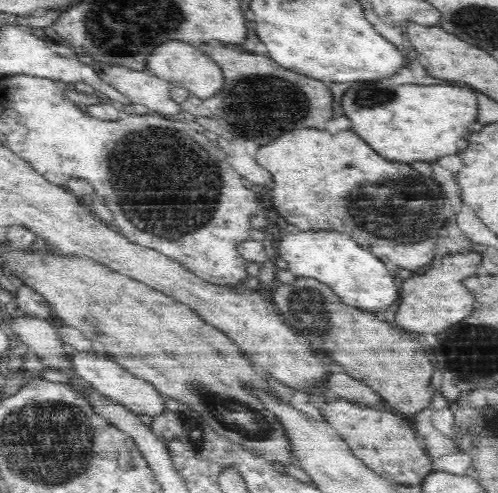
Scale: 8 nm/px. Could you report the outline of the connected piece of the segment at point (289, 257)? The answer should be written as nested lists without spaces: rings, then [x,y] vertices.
[[[300,230],[281,236],[277,243],[280,258],[287,262],[287,269],[297,278],[315,278],[329,286],[348,306],[362,310],[384,310],[398,300],[398,288],[392,278],[393,270],[376,258],[367,248],[350,240],[336,230]]]

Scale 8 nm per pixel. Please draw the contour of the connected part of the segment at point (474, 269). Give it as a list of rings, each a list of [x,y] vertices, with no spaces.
[[[470,251],[468,254],[456,253],[442,257],[435,263],[434,270],[428,270],[426,274],[416,274],[408,280],[404,280],[400,292],[400,306],[396,312],[396,322],[402,328],[420,332],[420,334],[438,334],[446,330],[450,324],[456,324],[475,309],[475,296],[470,294],[462,280],[468,278],[468,274],[478,274],[478,266],[482,262],[482,255]]]

